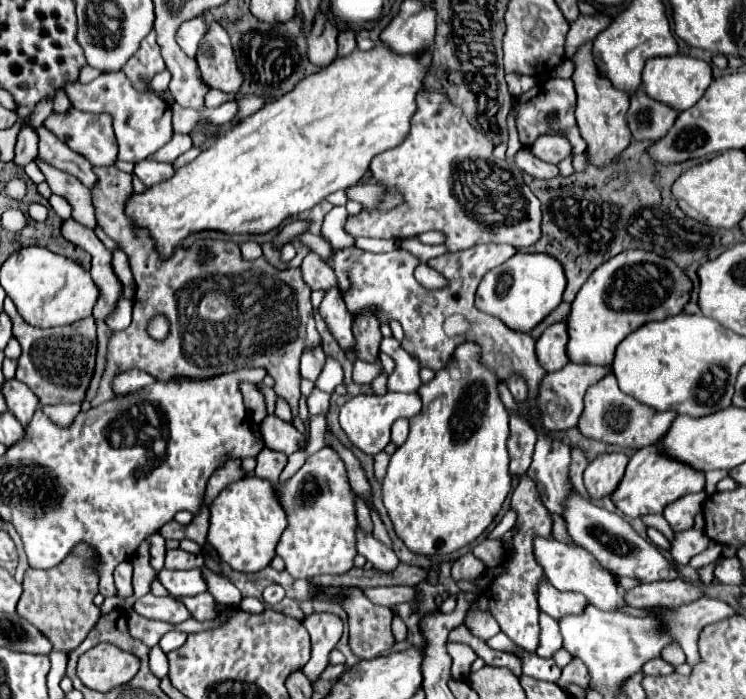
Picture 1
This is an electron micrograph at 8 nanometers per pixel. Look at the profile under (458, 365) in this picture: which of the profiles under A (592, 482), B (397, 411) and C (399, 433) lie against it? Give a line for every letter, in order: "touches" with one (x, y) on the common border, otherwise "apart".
A: apart
B: touches (421, 405)
C: touches (408, 434)

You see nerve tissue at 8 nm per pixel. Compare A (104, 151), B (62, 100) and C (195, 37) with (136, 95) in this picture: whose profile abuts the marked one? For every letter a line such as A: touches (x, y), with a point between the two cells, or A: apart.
A: touches (111, 124)
B: touches (68, 97)
C: apart

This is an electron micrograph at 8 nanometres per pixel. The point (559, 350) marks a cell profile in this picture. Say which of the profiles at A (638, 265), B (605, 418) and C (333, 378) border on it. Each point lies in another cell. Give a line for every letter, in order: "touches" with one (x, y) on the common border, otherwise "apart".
A: touches (568, 339)
B: apart
C: apart

